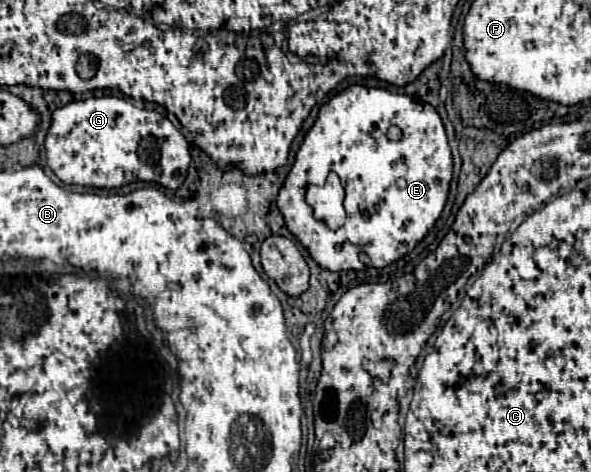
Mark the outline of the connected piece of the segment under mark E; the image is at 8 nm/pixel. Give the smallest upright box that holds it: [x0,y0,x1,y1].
[277,86,453,272]

